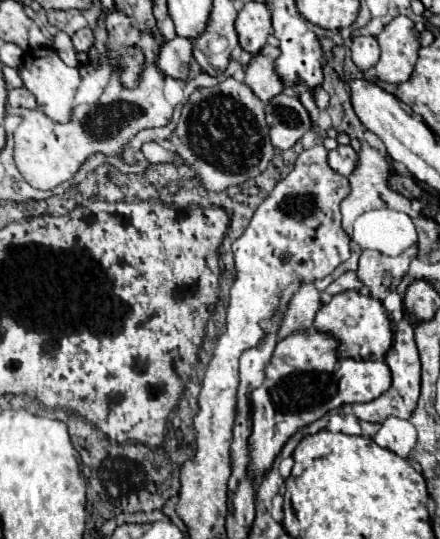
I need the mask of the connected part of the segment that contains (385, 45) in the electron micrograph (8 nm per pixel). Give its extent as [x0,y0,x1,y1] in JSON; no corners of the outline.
[376,16,418,84]

